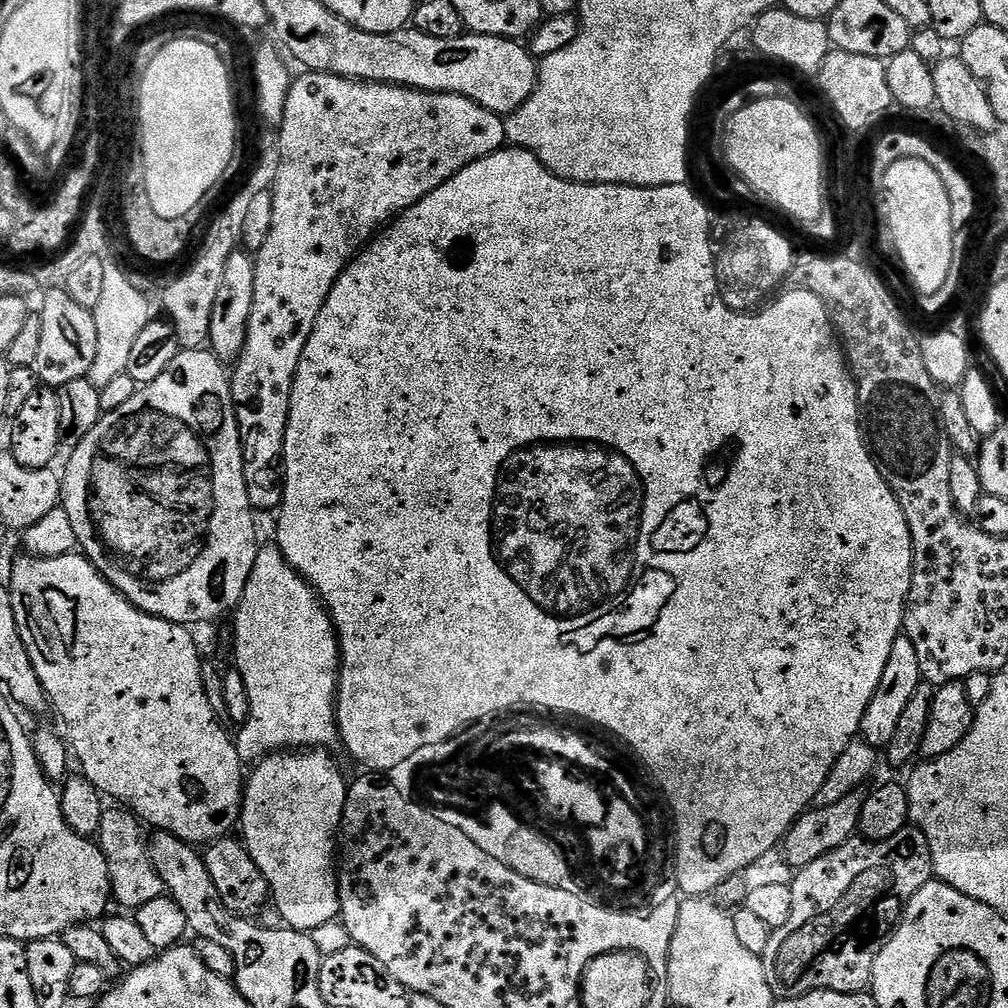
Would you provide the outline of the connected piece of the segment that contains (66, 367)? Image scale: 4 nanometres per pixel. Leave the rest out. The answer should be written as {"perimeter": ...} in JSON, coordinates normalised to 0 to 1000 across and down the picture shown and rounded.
{"perimeter":[[[66,285],[48,286],[45,291],[44,303],[38,307],[42,319],[42,344],[38,346],[34,364],[41,382],[59,387],[69,379],[86,374],[97,352],[97,327],[93,323],[91,307],[77,304],[77,300],[69,296]]]}

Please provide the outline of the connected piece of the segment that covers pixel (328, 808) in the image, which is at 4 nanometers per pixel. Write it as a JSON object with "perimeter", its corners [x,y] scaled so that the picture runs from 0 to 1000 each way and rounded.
{"perimeter":[[[283,744],[281,746],[271,746],[268,750],[263,750],[249,763],[242,780],[242,804],[238,808],[237,820],[242,821],[240,836],[246,841],[246,846],[256,855],[256,863],[264,867],[264,875],[268,886],[269,896],[274,896],[274,901],[278,904],[278,909],[285,920],[294,925],[310,926],[315,919],[332,914],[337,908],[337,875],[335,872],[335,826],[338,824],[341,815],[341,801],[345,791],[346,775],[341,774],[337,767],[337,762],[333,759],[330,747],[325,744]]]}

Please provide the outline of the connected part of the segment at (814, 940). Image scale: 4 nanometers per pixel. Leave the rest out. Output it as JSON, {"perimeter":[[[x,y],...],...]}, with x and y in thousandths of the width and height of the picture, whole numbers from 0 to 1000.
{"perimeter":[[[908,819],[891,823],[887,831],[840,833],[831,843],[823,843],[812,855],[793,862],[786,870],[788,904],[780,919],[766,922],[764,936],[757,948],[760,974],[770,992],[792,990],[796,986],[823,982],[824,984],[857,984],[865,975],[867,954],[878,933],[885,928],[897,900],[915,879],[927,872],[923,835]]]}

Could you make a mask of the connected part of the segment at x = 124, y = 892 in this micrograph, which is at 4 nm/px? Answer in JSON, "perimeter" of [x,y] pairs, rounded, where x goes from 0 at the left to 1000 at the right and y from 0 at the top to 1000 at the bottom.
{"perimeter":[[[111,800],[104,803],[101,810],[101,819],[97,826],[97,836],[106,851],[109,863],[112,892],[125,903],[134,903],[145,898],[152,891],[164,886],[163,876],[157,868],[151,852],[148,850],[147,835],[141,825],[140,814],[126,803]]]}

